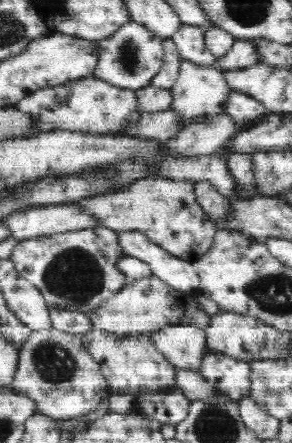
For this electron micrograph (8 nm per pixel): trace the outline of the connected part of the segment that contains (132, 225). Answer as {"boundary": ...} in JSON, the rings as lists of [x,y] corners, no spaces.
{"boundary":[[[150,177],[138,179],[117,193],[86,198],[70,204],[87,210],[101,227],[119,234],[138,231],[175,258],[196,264],[210,250],[218,229],[198,205],[195,185],[194,179]]]}

